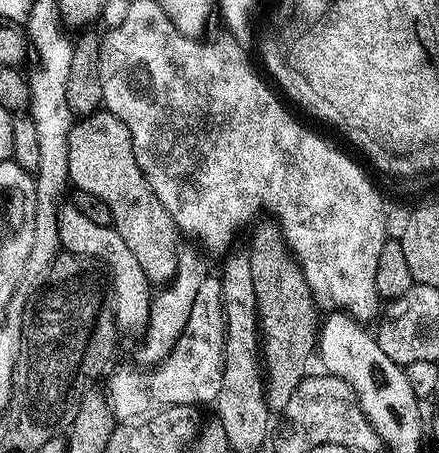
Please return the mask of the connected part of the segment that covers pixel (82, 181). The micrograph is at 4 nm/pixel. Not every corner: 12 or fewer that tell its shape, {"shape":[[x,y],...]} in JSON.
{"shape":[[105,109],[68,137],[77,190],[108,205],[150,284],[178,272],[180,232]]}

